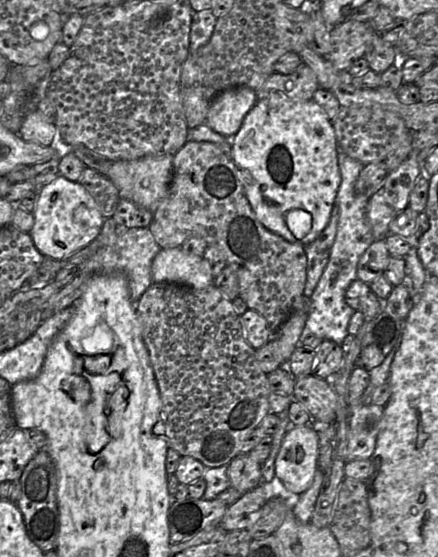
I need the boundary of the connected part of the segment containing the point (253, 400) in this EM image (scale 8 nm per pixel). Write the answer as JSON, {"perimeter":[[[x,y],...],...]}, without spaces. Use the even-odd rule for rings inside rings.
{"perimeter":[[[161,283],[152,284],[135,305],[142,327],[142,338],[149,353],[162,403],[161,419],[155,424],[154,433],[158,436],[164,435],[167,446],[177,451],[181,456],[193,457],[205,467],[228,466],[231,460],[239,454],[243,441],[270,412],[268,375],[260,368],[255,357],[255,350],[244,339],[240,316],[235,312],[232,302],[227,300],[214,285],[199,290],[184,285]]]}

